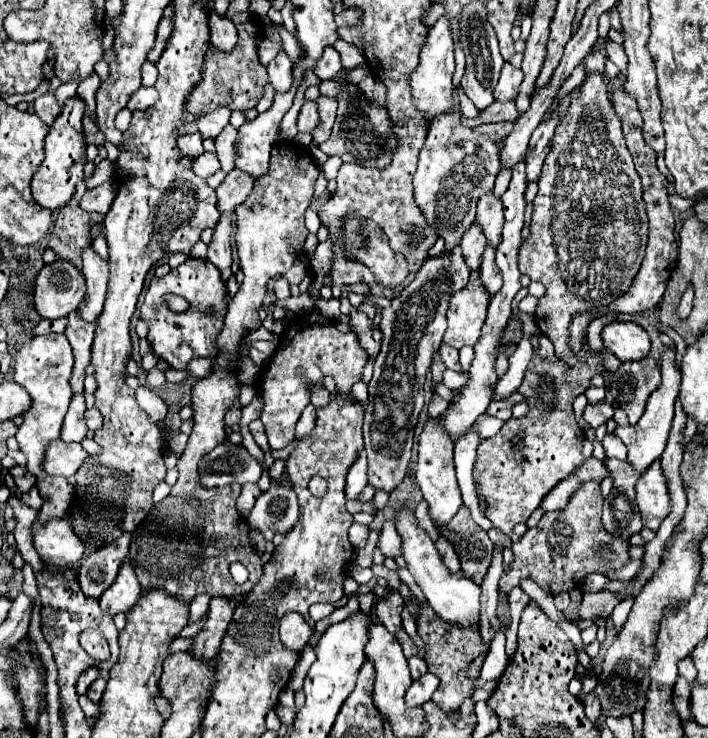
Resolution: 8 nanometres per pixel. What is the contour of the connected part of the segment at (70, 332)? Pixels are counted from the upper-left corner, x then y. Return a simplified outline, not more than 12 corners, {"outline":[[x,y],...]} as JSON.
{"outline":[[67,316],[65,336],[75,354],[71,388],[83,392],[95,324]]}

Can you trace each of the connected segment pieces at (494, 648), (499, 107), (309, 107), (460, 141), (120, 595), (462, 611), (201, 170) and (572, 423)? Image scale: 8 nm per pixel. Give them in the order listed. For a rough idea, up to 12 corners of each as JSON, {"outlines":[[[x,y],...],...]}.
{"outlines":[[[501,614],[501,628],[485,656],[475,690],[497,680],[505,666],[505,630],[509,620]],[[513,100],[497,102],[483,110],[477,120],[465,120],[475,128],[479,124],[515,122],[519,118]],[[305,102],[297,128],[313,132],[319,126],[317,102]],[[461,124],[431,126],[413,176],[415,202],[445,252],[493,188],[499,152]],[[129,560],[103,592],[103,612],[115,616],[135,606],[141,584]],[[407,510],[397,512],[403,558],[445,622],[479,624],[481,586],[447,572]],[[203,152],[193,162],[201,178],[213,176],[221,168],[215,152]],[[539,336],[531,412],[477,448],[473,478],[505,536],[587,460],[573,400],[603,368],[569,368]]]}

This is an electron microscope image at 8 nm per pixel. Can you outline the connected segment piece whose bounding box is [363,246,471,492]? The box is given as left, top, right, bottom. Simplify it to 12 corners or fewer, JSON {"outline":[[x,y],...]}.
{"outline":[[461,246],[429,258],[381,318],[369,382],[369,484],[407,474]]}

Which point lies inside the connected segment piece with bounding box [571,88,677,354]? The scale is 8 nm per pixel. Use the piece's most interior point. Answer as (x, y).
(648, 288)

